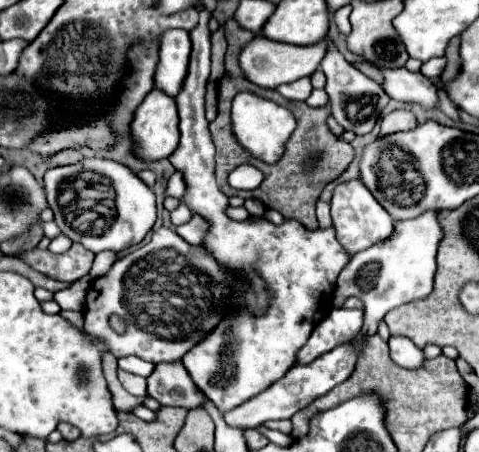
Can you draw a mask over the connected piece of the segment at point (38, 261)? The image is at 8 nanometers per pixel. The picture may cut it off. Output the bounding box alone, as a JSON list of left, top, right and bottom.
[22,245,94,283]

